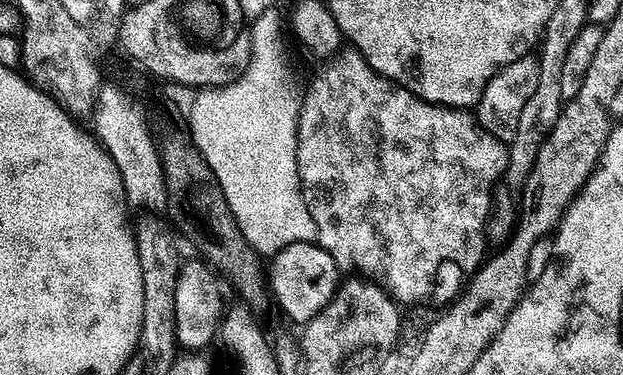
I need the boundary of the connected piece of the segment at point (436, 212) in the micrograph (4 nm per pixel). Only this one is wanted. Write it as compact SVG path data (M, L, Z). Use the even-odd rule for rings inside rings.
M344 51L326 66L328 68L312 82L311 89L302 97L297 142L299 181L303 187L305 206L309 206L309 214L313 214L313 222L317 222L319 235L317 243L330 254L339 269L356 268L359 271L356 273L360 277L378 284L391 295L392 300L403 306L415 304L433 292L437 268L443 262L455 262L463 273L474 273L489 252L487 236L483 231L487 228L487 220L489 224L493 216L493 193L499 184L497 182L502 181L507 174L508 147L483 129L470 111L461 108L444 108L442 105L422 100L417 94L402 88L400 84L395 84L389 78L377 74L377 70L373 70L373 66L365 62L360 52Z

